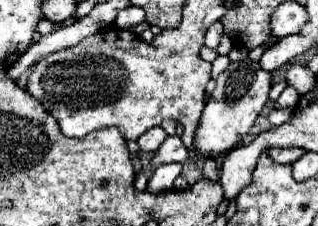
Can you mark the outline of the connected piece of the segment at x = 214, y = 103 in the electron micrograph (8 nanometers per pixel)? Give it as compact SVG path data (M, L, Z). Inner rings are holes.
M247 59L231 63L227 71L217 77L217 87L203 109L199 127L193 137L195 159L217 157L235 149L243 141L243 137L251 131L253 121L257 119L265 101L269 99L269 89L271 89L271 73L261 71L259 63L255 63L253 67L247 67Z

